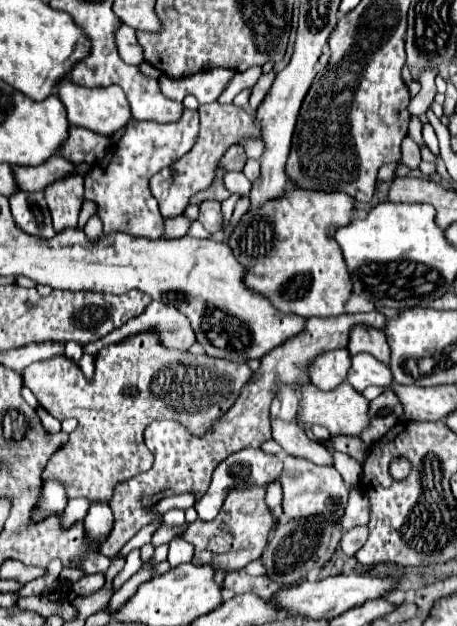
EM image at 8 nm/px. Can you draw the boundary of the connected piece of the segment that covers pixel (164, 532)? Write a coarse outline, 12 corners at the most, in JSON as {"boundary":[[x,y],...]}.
{"boundary":[[187,523],[175,527],[162,526],[154,533],[154,547],[169,543],[187,529]]}

